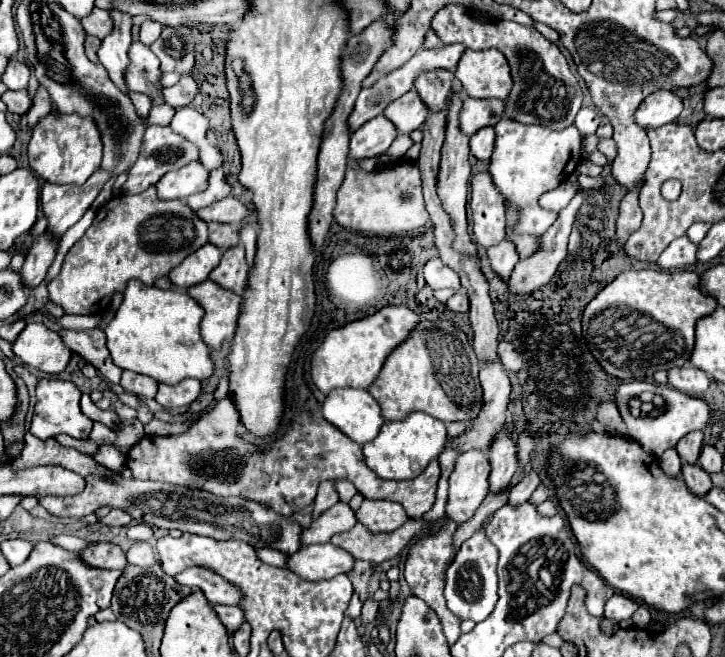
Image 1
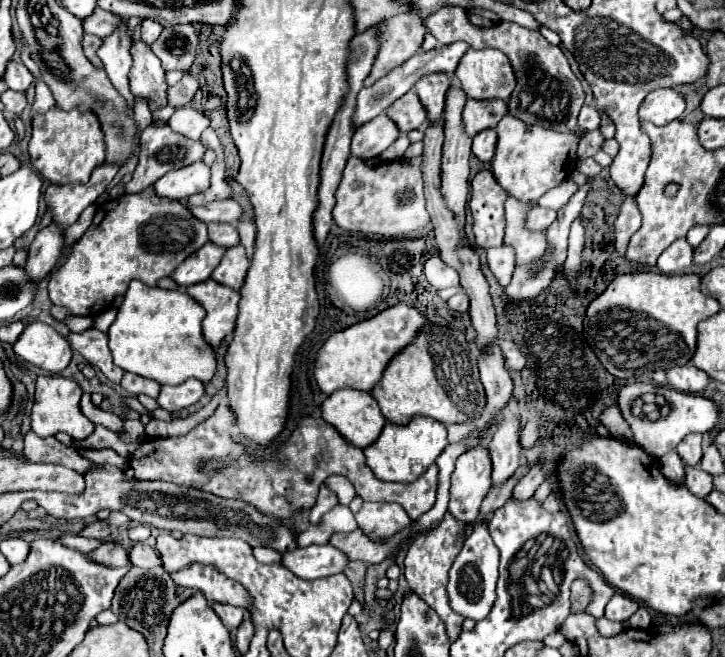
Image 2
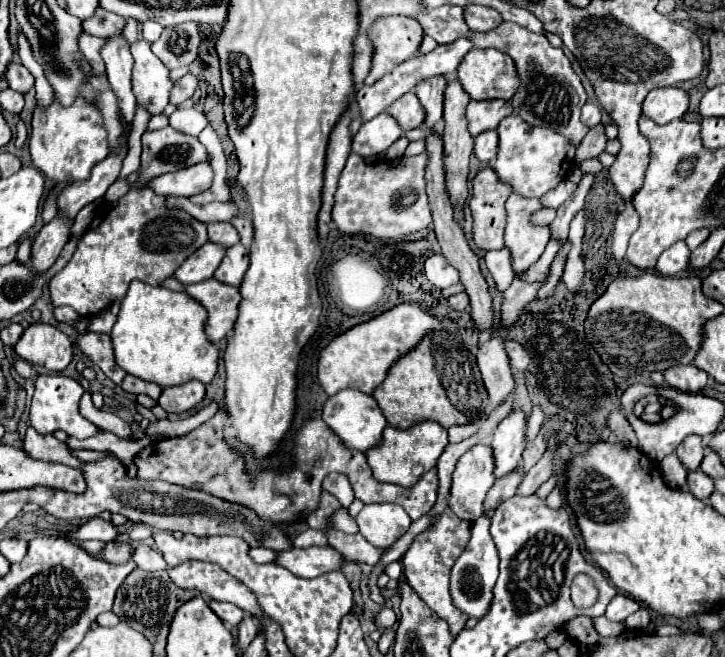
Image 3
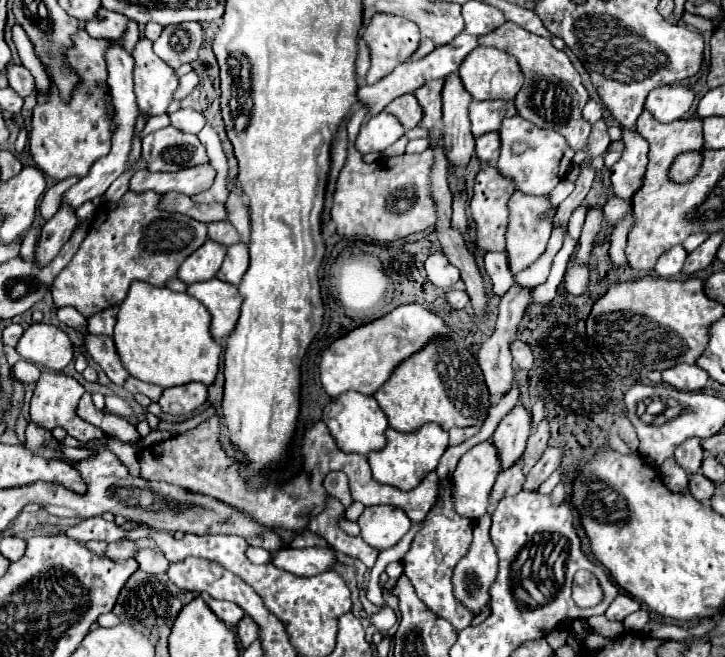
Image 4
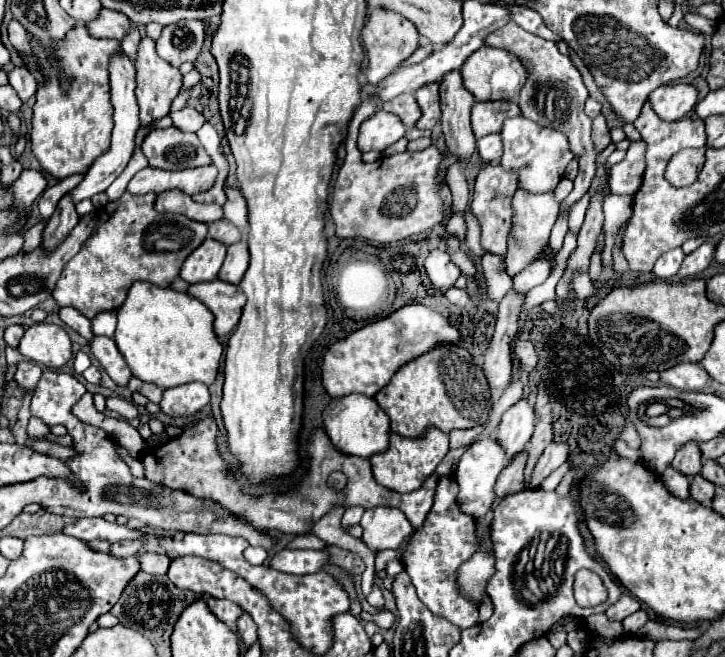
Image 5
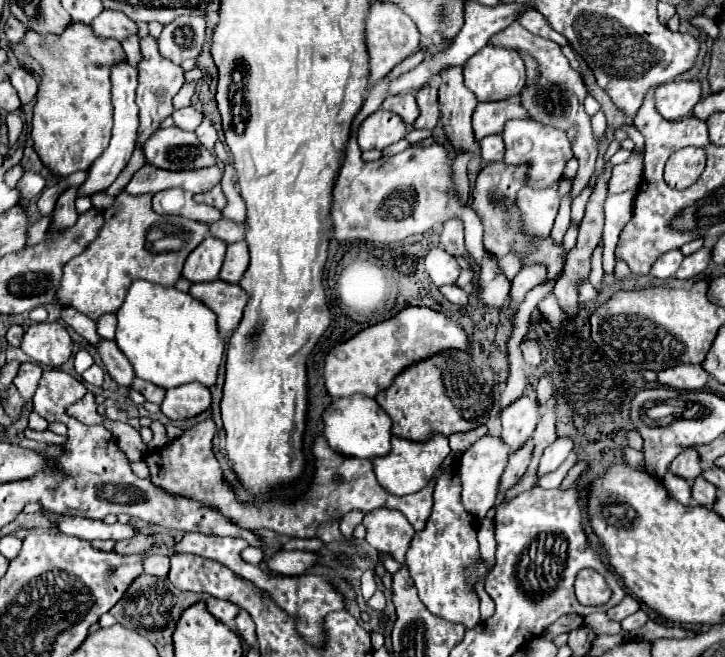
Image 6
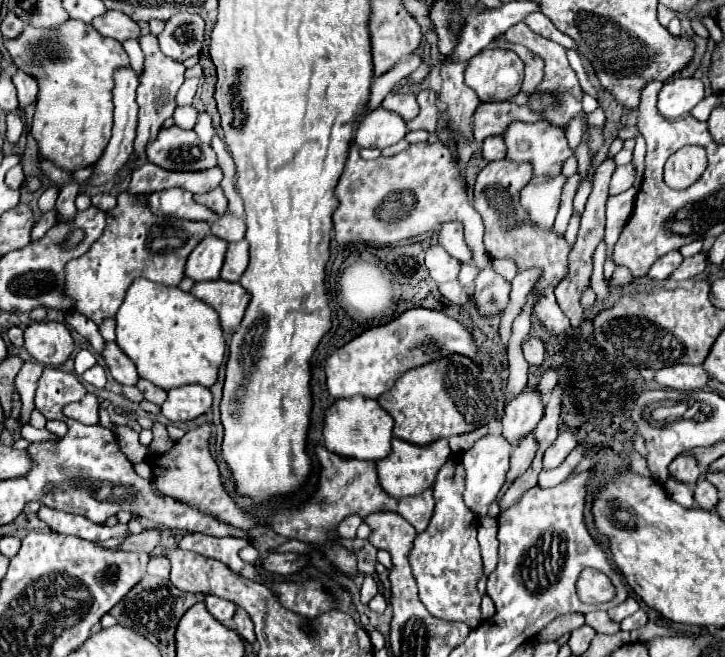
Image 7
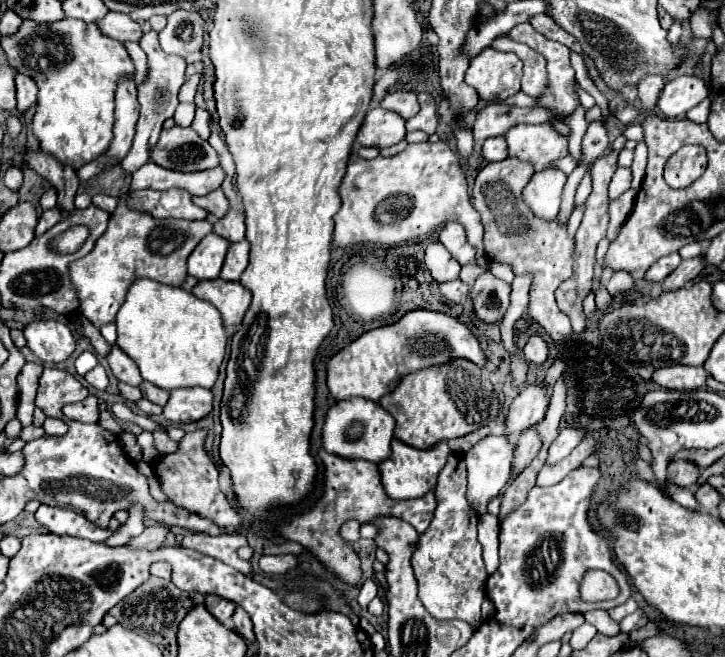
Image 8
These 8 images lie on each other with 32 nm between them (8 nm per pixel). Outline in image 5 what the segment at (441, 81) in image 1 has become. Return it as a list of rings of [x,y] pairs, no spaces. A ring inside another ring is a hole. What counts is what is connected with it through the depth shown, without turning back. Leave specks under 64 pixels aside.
[[[426,84],[416,92],[418,106],[422,110],[422,118],[416,122],[416,128],[434,128],[440,120],[440,98],[438,98],[438,84]]]

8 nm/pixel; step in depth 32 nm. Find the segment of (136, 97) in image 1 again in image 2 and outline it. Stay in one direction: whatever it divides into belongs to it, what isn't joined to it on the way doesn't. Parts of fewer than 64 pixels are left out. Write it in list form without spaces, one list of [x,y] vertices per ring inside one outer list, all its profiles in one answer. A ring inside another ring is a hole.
[[[136,98],[136,106],[134,106],[134,119],[138,126],[138,135],[142,134],[142,130],[146,128],[146,124],[152,122],[152,112],[148,108],[148,102],[142,98]]]

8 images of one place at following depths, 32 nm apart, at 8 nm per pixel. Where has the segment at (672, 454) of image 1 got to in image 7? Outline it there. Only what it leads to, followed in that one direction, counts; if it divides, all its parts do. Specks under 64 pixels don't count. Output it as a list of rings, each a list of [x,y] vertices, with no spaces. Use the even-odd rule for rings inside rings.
[[[668,478],[666,482],[664,482],[664,488],[666,488],[666,492],[670,494],[670,498],[672,500],[676,500],[678,504],[682,504],[682,506],[688,506],[688,508],[692,508],[692,506],[696,506],[694,504],[694,496],[692,496],[692,486],[688,486],[688,484],[682,484],[682,482],[676,482],[674,478]]]

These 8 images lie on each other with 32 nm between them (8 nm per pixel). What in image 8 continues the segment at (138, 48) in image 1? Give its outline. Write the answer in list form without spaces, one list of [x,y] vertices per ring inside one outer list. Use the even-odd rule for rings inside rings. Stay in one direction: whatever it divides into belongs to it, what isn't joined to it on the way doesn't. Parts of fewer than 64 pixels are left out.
[[[150,30],[148,34],[144,34],[140,38],[140,46],[148,54],[150,72],[148,72],[146,82],[138,88],[138,102],[140,102],[142,110],[140,110],[140,120],[138,120],[136,136],[134,136],[134,142],[132,142],[132,148],[130,148],[128,156],[124,156],[124,160],[120,164],[126,174],[136,172],[136,168],[140,168],[146,162],[150,162],[150,150],[156,146],[156,140],[160,138],[162,122],[166,118],[172,118],[174,116],[174,110],[178,106],[178,90],[184,84],[184,70],[186,70],[186,60],[182,56],[166,54],[160,48],[160,44],[158,44],[158,32]]]

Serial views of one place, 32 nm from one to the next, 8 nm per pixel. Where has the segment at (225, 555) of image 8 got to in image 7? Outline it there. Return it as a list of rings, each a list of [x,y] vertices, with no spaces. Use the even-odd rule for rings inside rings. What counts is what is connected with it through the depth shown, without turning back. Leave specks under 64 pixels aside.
[[[184,534],[184,538],[180,540],[178,544],[180,548],[184,550],[192,550],[192,552],[198,552],[202,556],[208,556],[208,558],[214,558],[214,560],[220,560],[224,562],[226,566],[230,566],[234,572],[250,578],[250,580],[256,580],[260,582],[258,578],[258,572],[252,564],[244,562],[238,552],[248,546],[248,540],[246,538],[232,538],[232,536],[224,536],[224,538],[216,538],[216,536],[206,536],[206,534]]]

